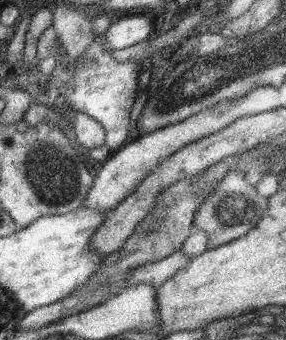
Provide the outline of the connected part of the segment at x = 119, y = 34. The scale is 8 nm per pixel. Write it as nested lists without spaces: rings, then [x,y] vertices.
[[[130,16],[116,19],[108,29],[100,34],[104,47],[108,50],[120,50],[145,41],[152,31],[151,19],[145,16]]]

